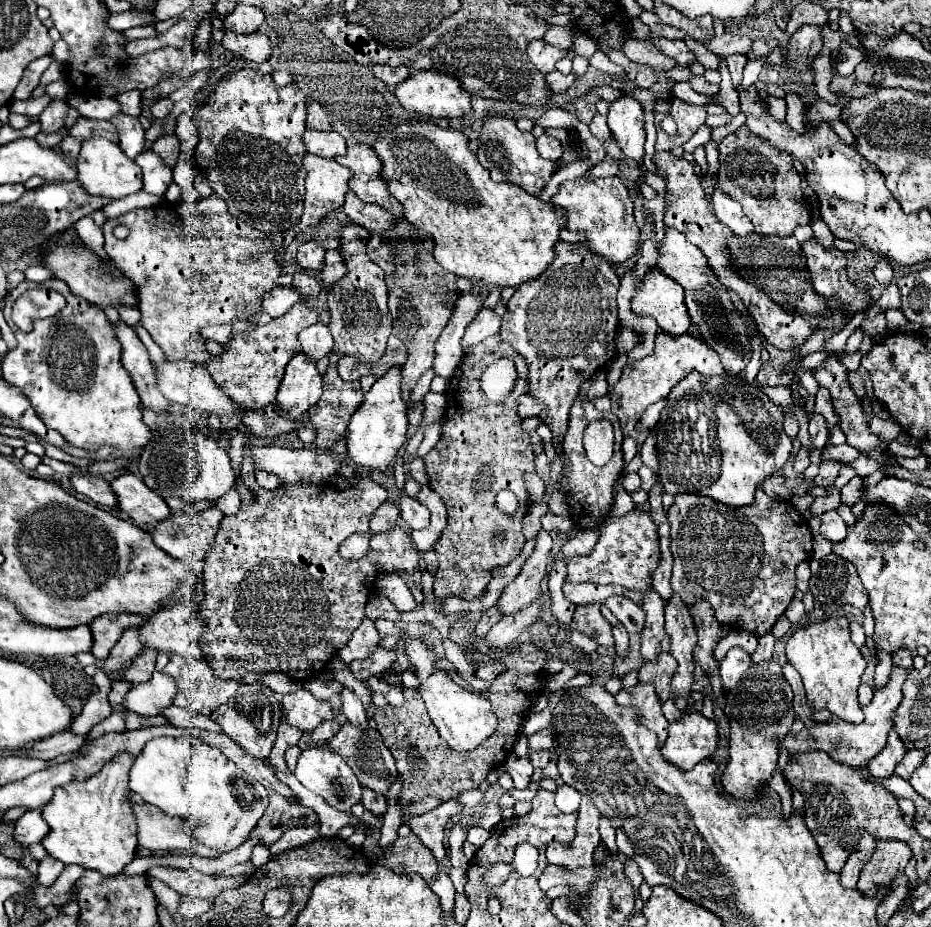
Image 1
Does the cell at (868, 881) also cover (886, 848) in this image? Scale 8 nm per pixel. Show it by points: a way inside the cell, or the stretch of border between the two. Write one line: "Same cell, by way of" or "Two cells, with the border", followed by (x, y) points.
Same cell, by way of (868, 878)

